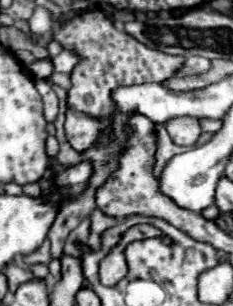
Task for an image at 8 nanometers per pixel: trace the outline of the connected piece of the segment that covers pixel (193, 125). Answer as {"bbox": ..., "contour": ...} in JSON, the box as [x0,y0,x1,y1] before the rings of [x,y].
{"bbox":[164,117,202,147],"contour":[[[176,117],[176,119],[170,119],[164,123],[170,139],[176,143],[176,145],[182,145],[182,147],[192,147],[202,129],[200,129],[200,121],[194,119],[194,117]]]}

